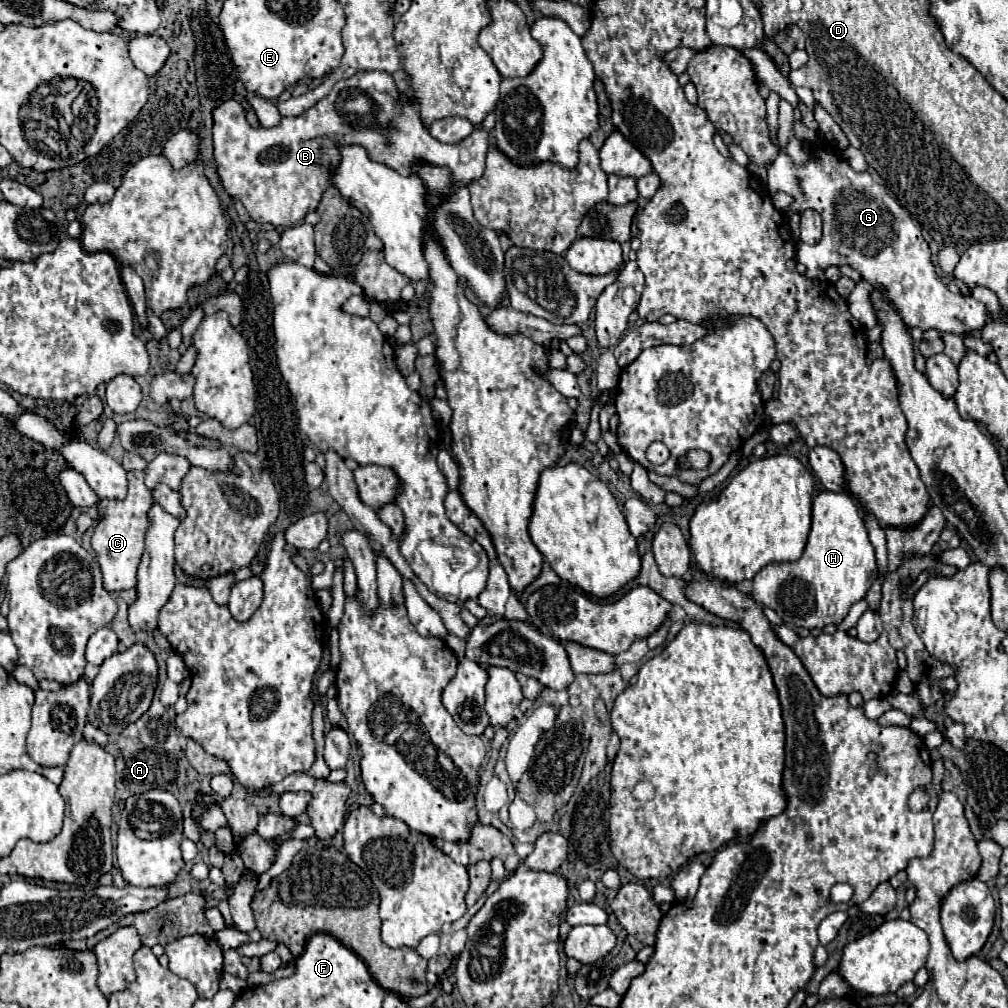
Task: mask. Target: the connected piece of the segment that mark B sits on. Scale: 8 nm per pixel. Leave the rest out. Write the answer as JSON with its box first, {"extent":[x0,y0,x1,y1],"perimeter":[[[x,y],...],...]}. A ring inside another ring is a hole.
{"extent":[213,71,489,229],"perimeter":[[[359,71],[349,79],[341,79],[335,83],[331,93],[323,97],[317,105],[313,105],[307,113],[297,117],[283,117],[279,127],[271,129],[253,129],[245,121],[245,111],[239,107],[237,101],[225,101],[213,111],[213,147],[215,147],[215,161],[217,161],[217,173],[221,177],[221,183],[225,191],[231,197],[241,199],[245,209],[249,211],[251,219],[259,225],[271,223],[273,227],[285,229],[301,223],[307,213],[315,211],[319,205],[319,199],[323,197],[323,191],[331,187],[331,173],[339,165],[339,147],[347,145],[359,145],[375,159],[377,163],[383,163],[391,167],[393,171],[399,171],[399,175],[417,175],[415,165],[437,165],[447,167],[451,171],[453,187],[469,187],[483,175],[485,167],[485,155],[487,155],[487,137],[489,133],[481,131],[479,127],[473,129],[473,133],[463,139],[457,145],[445,145],[433,139],[427,131],[427,127],[419,119],[417,105],[403,97],[399,87],[395,85],[395,79],[385,71]]]}

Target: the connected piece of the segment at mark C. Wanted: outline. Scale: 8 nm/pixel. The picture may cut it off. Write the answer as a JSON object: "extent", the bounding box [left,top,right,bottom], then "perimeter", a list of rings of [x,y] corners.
{"extent":[91,471,185,593],"perimeter":[[[129,471],[129,493],[123,501],[111,501],[111,499],[103,499],[99,503],[99,513],[103,515],[103,519],[99,521],[91,545],[93,551],[97,555],[101,573],[103,573],[103,587],[113,593],[113,591],[125,591],[125,589],[133,589],[137,585],[137,565],[141,561],[143,555],[143,539],[145,539],[145,531],[149,527],[149,519],[147,519],[147,511],[153,503],[159,503],[167,513],[183,519],[185,517],[185,509],[181,505],[181,497],[179,493],[171,491],[167,485],[159,485],[153,493],[145,487],[143,471]]]}

